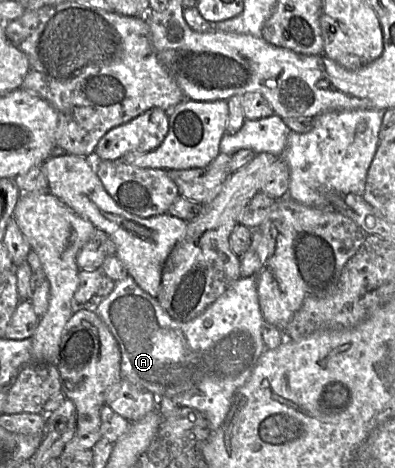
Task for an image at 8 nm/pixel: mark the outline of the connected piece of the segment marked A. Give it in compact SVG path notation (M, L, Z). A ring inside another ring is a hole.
M129 275L124 280L115 282L114 290L107 297L99 299L92 309L94 309L98 316L106 324L118 342L121 351L120 369L122 378L152 392L157 398L166 396L172 399L179 406L191 407L201 411L209 421L211 431L217 430L222 425L230 410L235 391L244 385L250 378L258 359L266 349L262 338L262 325L264 317L260 310L255 275L241 277L238 279L224 294L210 304L200 315L188 322L180 322L172 319L170 315L162 308L157 299L142 290L135 280Z

